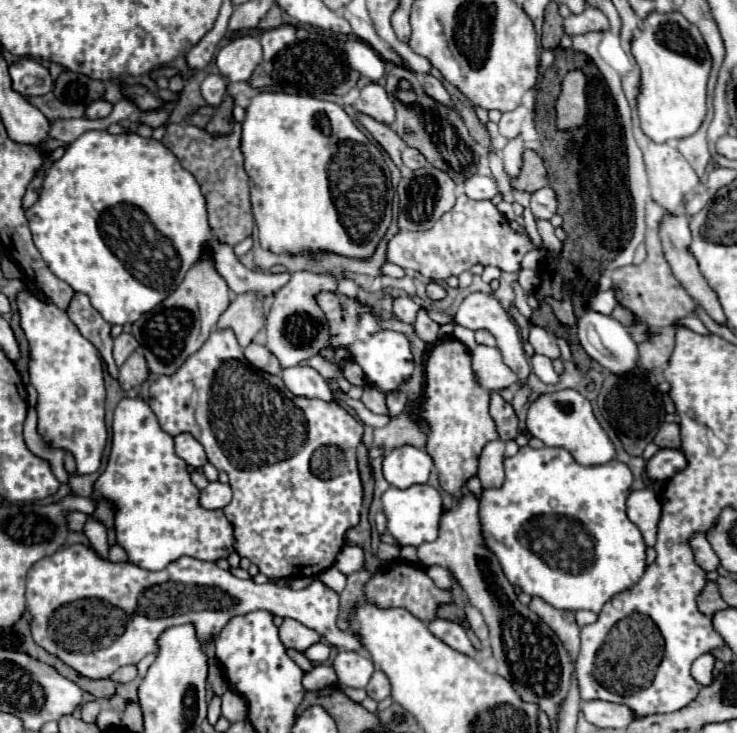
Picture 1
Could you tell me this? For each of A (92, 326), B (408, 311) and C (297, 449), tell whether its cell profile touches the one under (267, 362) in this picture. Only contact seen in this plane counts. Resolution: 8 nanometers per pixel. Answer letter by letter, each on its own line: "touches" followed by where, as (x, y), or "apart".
A: apart
B: apart
C: touches (256, 367)

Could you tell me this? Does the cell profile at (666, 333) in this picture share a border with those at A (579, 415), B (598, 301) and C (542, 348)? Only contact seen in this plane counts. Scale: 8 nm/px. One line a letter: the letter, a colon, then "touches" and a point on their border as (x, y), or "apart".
A: apart
B: touches (615, 296)
C: apart

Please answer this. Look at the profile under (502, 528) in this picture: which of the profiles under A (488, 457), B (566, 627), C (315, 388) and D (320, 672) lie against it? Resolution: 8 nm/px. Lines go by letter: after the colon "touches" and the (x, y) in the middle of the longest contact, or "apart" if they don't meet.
A: touches (503, 480)
B: touches (552, 605)
C: apart
D: apart

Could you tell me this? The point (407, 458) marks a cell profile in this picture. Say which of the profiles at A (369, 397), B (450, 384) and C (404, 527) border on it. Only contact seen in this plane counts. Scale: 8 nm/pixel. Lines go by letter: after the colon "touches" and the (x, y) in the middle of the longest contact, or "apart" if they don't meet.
A: apart
B: touches (431, 457)
C: touches (409, 486)

